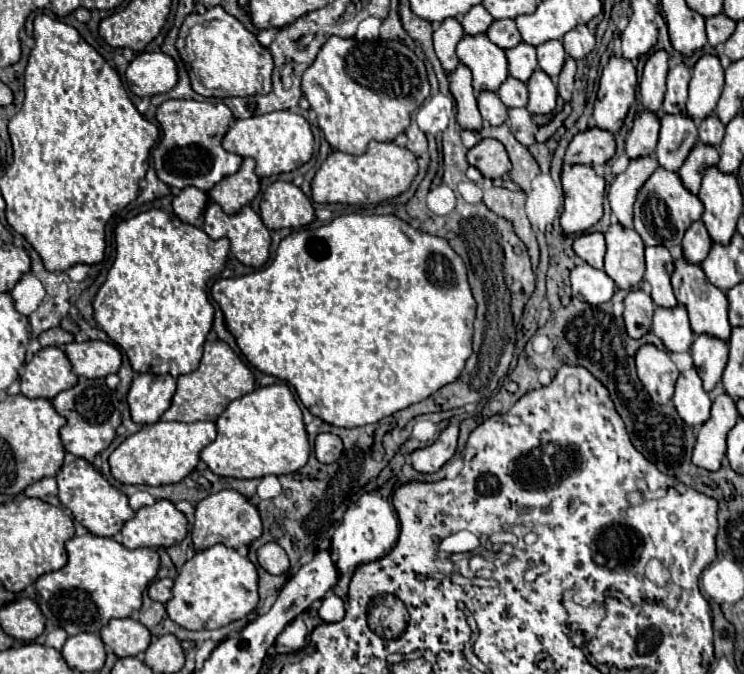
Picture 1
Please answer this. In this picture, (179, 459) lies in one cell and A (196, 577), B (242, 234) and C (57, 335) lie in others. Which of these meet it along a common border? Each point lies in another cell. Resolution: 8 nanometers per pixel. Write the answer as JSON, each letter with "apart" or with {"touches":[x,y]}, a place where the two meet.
{"A":"apart","B":"apart","C":"apart"}

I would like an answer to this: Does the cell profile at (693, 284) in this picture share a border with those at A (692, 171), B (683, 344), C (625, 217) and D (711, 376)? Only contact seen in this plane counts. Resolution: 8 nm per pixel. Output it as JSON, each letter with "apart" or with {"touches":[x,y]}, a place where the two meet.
{"A":"apart","B":{"touches":[688,318]},"C":"apart","D":{"touches":[712,337]}}

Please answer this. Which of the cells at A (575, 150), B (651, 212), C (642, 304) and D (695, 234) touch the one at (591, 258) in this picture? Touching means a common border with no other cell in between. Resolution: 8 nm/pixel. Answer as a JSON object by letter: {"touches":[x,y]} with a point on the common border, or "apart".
{"A":"apart","B":"apart","C":"apart","D":"apart"}

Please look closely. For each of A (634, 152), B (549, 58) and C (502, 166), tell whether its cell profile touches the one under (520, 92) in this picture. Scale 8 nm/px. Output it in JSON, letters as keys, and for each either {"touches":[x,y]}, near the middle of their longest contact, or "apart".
{"A":"apart","B":"apart","C":"apart"}

